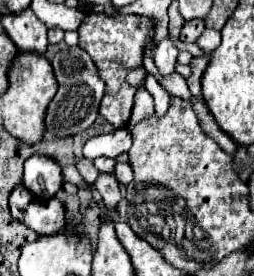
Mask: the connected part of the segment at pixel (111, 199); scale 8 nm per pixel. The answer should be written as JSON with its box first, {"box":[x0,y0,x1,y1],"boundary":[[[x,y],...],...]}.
{"box":[95,172,121,208],"boundary":[[[99,172],[99,178],[95,182],[95,188],[103,196],[103,202],[105,202],[107,208],[117,208],[119,206],[121,194],[119,194],[119,184],[117,184],[117,180],[115,180],[113,174]]]}

